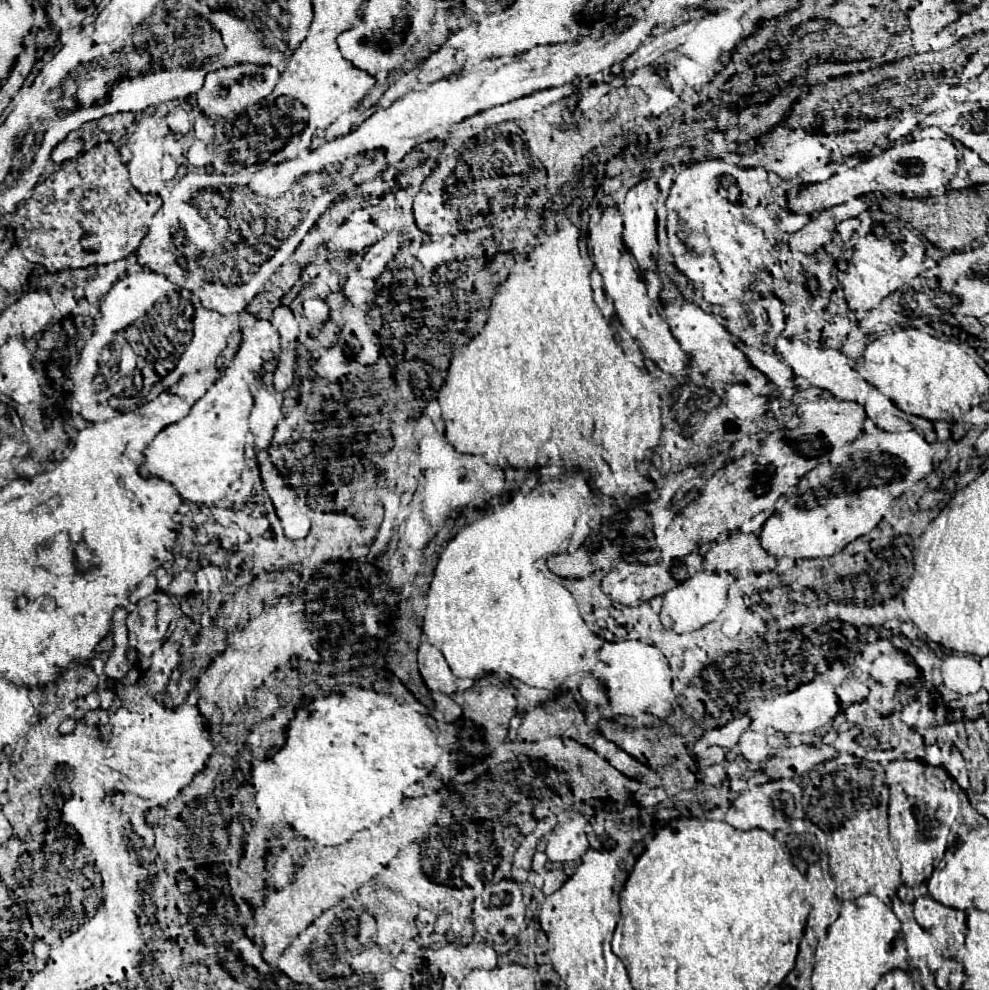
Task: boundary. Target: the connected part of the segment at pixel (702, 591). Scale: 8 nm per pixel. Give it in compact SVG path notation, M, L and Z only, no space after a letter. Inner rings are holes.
M698 571L686 581L678 583L664 595L662 623L674 631L696 631L702 625L714 621L726 607L730 575L720 571Z

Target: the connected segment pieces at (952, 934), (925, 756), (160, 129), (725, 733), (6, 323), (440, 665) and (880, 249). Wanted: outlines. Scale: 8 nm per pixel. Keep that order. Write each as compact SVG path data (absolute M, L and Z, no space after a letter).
M930 895L914 901L914 917L928 933L930 941L938 945L944 958L951 958L964 946L966 939L966 915L960 909L938 903Z
M936 743L924 745L920 759L922 759L922 763L938 763L938 767L942 767L942 765L944 765L942 753L940 753L940 749L938 749L938 745L936 745Z
M160 115L144 117L136 131L126 139L126 149L130 153L128 171L130 181L136 191L156 193L160 183L160 161L162 161L162 141L170 133L166 121Z
M738 717L732 719L730 723L726 723L724 727L716 727L716 729L708 729L692 747L692 753L696 757L700 757L708 747L712 745L720 745L724 749L730 749L732 745L736 745L736 741L740 739L740 735L744 733L744 729L750 725L750 717Z
M32 289L22 293L20 299L10 303L2 311L2 327L8 331L10 337L30 339L50 325L54 313L56 307L48 291Z
M422 639L418 645L418 667L430 689L442 693L456 691L456 677L450 671L450 665L446 663L442 651L426 639Z
M908 227L908 251L894 251L890 239L882 237L882 235L874 235L874 233L868 233L866 237L860 239L852 259L850 259L850 267L854 269L854 283L850 285L846 281L844 289L846 289L846 297L848 297L848 303L854 307L854 309L872 309L876 307L882 299L886 299L890 293L894 293L898 287L906 285L910 279L914 279L924 267L924 257L926 257L926 249L924 249L924 241L922 237L912 229Z

